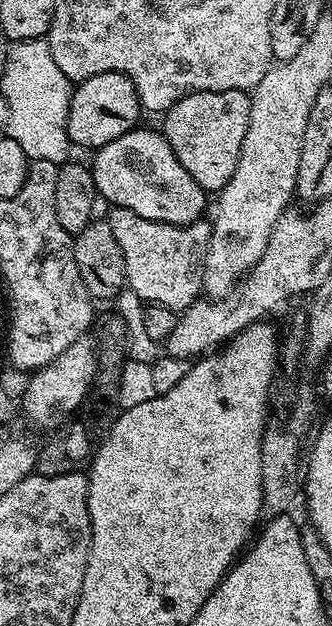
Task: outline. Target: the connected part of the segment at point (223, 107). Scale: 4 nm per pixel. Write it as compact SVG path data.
M230 89L190 93L162 114L163 138L173 147L173 155L177 155L181 167L185 167L203 189L218 191L229 183L241 155L245 131L249 131L250 110L250 96L244 90Z

